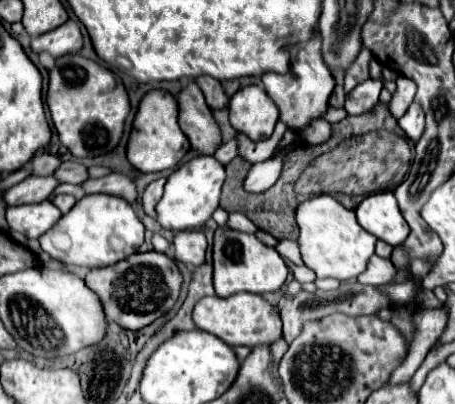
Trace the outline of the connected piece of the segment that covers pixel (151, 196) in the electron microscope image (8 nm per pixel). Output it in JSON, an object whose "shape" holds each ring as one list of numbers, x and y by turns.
{"shape":[[157,178,151,184,147,184,143,190,143,208,153,218,155,218,155,204,157,204,159,196,163,194,163,184,165,184,165,178]]}

